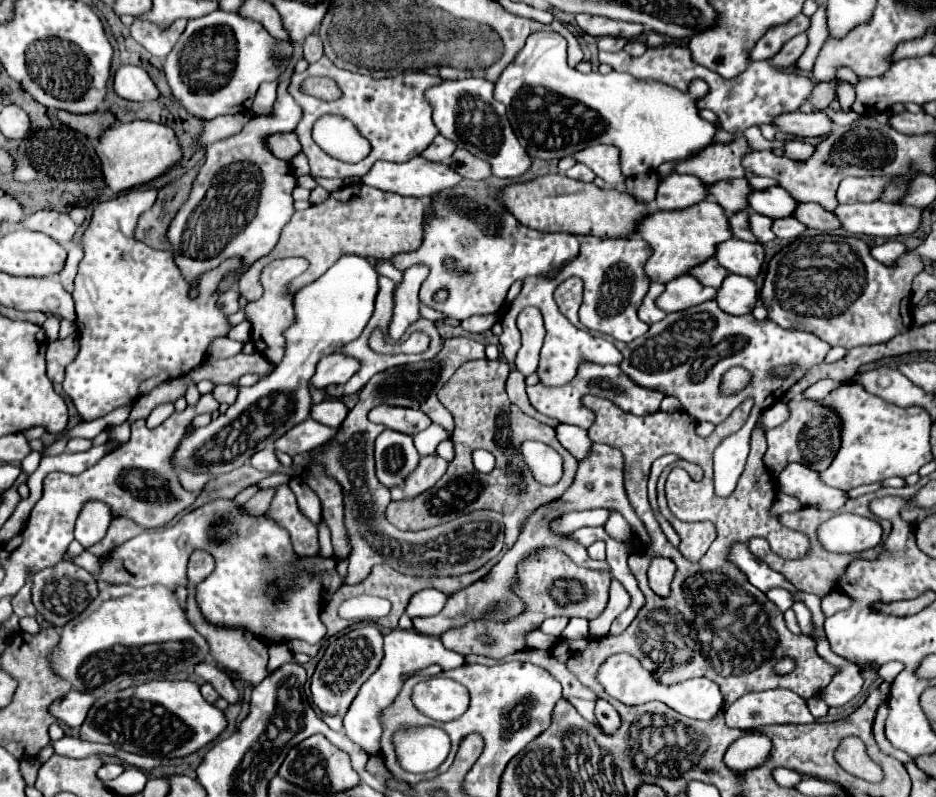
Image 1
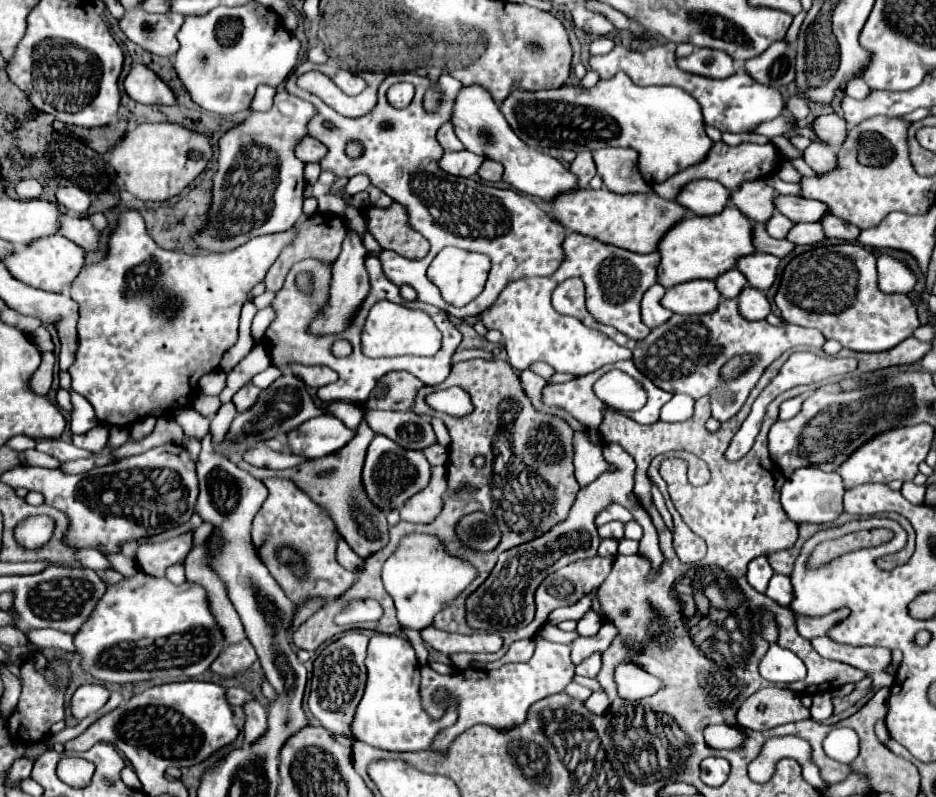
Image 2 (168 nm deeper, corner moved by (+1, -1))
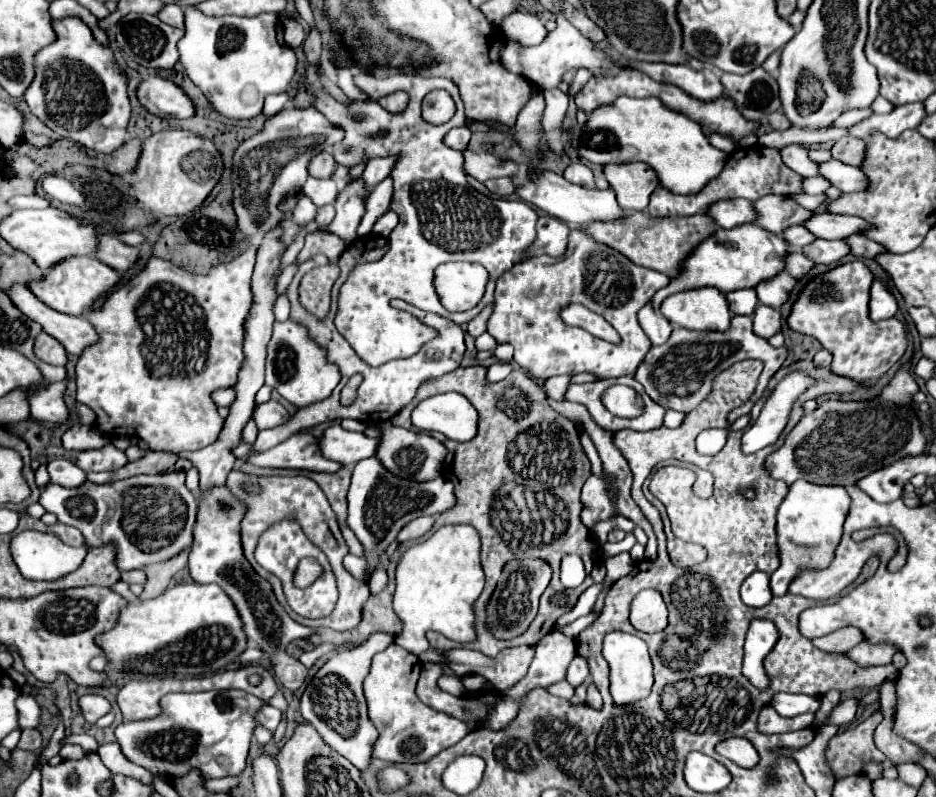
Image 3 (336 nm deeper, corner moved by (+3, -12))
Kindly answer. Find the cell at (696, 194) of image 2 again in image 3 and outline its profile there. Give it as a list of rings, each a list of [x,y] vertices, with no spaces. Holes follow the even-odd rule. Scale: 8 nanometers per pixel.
[[[720,200],[712,202],[708,208],[708,216],[716,222],[718,228],[734,228],[738,224],[746,224],[754,220],[754,208],[748,200]]]

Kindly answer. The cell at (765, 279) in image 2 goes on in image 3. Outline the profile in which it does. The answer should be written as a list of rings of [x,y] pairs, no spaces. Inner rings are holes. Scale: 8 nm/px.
[[[780,272],[776,274],[776,278],[768,280],[768,282],[760,282],[760,286],[756,286],[756,294],[758,294],[758,302],[772,306],[772,308],[780,308],[786,300],[790,290],[794,288],[796,278],[792,278],[788,272]]]

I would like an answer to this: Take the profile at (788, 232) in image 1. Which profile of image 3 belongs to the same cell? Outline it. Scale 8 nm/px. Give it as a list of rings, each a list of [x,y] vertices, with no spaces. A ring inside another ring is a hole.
[[[816,240],[808,246],[802,248],[802,252],[816,264],[838,264],[844,256],[848,256],[848,246],[844,244],[844,240]]]

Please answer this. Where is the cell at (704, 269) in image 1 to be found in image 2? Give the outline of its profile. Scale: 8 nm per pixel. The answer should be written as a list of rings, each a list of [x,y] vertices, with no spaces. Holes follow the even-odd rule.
[[[738,269],[726,271],[716,279],[718,291],[722,293],[722,297],[728,297],[728,299],[736,299],[746,285],[748,285],[748,279]]]

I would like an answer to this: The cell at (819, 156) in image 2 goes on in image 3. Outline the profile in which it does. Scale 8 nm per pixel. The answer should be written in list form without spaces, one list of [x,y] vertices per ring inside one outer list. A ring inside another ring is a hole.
[[[838,160],[820,162],[818,170],[820,170],[822,178],[826,178],[832,186],[836,186],[842,192],[856,192],[856,190],[864,190],[868,186],[866,176],[862,174],[860,168],[848,166]]]

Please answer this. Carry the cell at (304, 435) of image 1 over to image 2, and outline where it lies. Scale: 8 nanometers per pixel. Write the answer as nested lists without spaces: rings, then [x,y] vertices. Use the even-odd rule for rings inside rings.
[[[320,415],[302,423],[288,433],[288,445],[294,453],[306,455],[308,459],[330,455],[354,439],[356,431],[346,427],[334,415]]]

